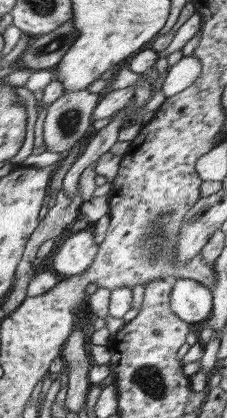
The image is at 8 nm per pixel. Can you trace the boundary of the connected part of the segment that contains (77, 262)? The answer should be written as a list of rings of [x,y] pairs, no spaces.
[[[82,229],[67,237],[60,249],[54,254],[54,270],[63,277],[77,276],[90,268],[96,258],[99,246],[94,241],[92,230]]]

